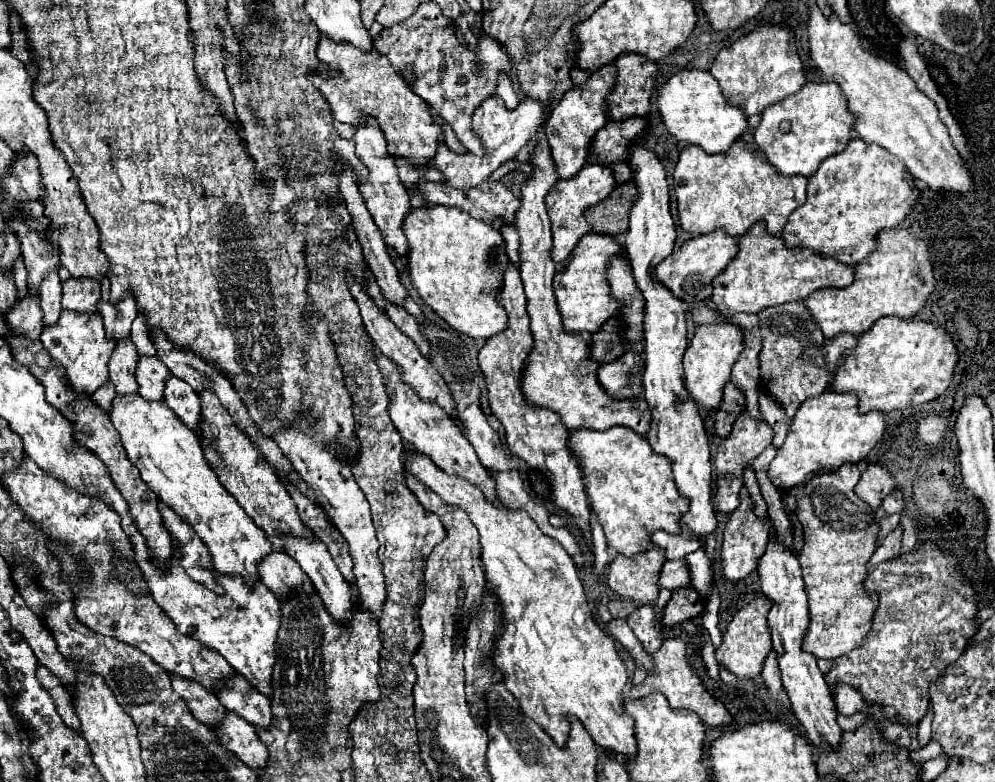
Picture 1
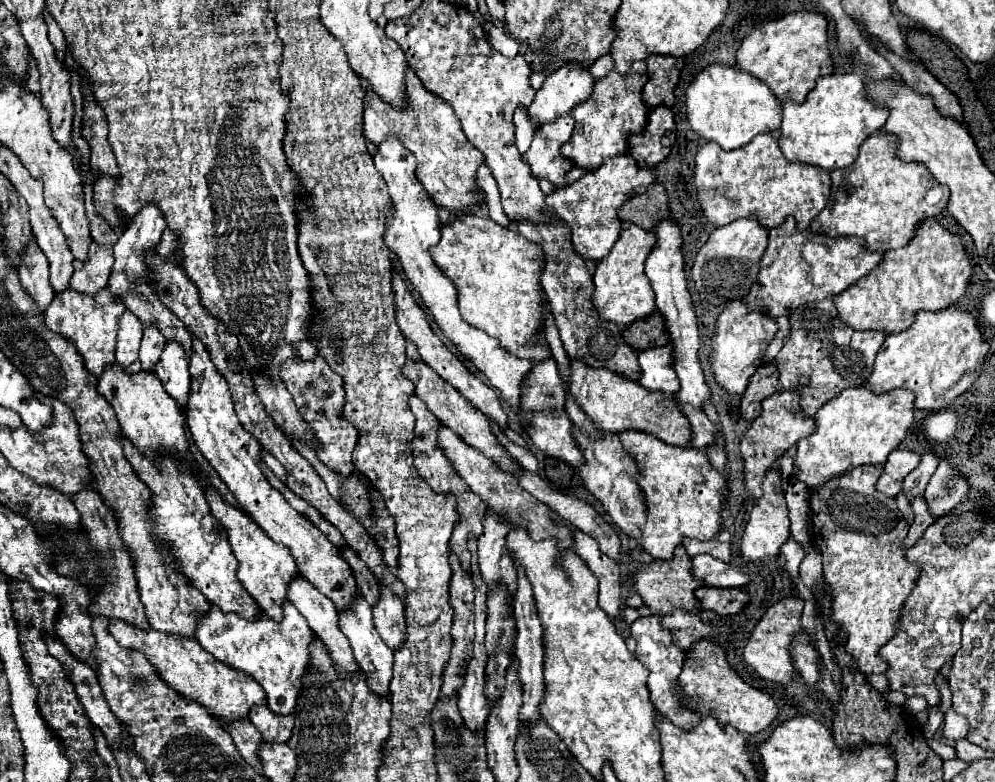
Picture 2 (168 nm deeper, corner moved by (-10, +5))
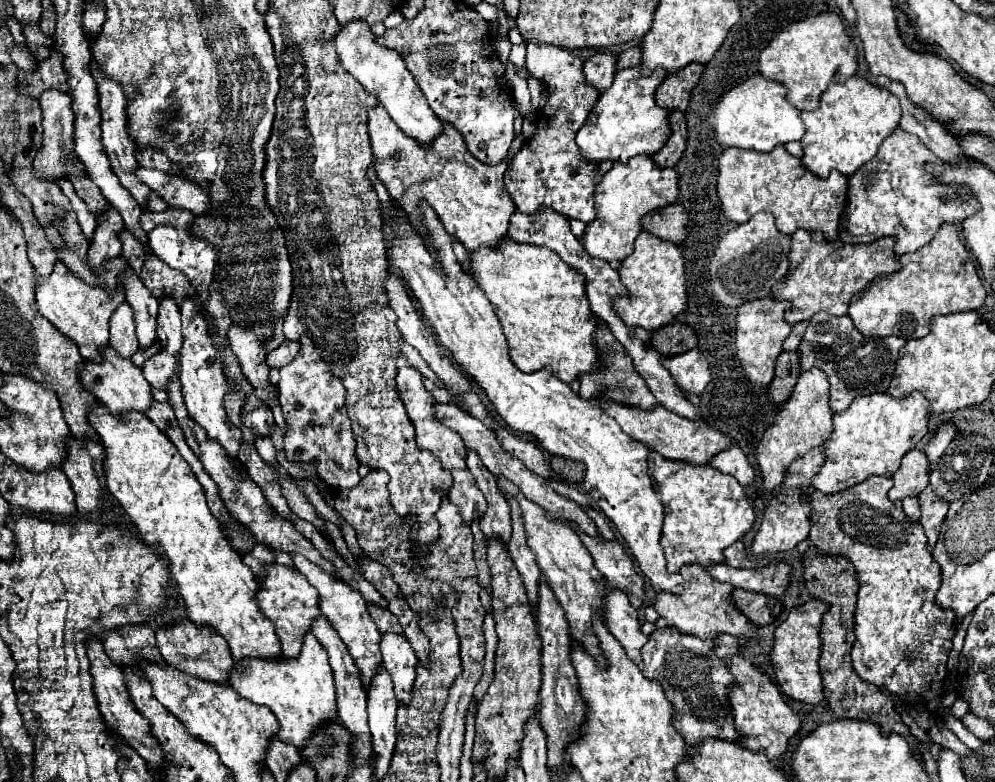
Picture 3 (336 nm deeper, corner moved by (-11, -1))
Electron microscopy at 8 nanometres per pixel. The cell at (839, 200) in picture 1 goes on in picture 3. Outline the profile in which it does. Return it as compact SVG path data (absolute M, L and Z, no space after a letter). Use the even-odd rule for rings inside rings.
M899 131L891 133L879 147L877 155L865 163L857 173L849 177L849 191L847 191L847 207L841 217L841 227L839 227L839 239L843 243L871 243L879 237L895 237L895 255L903 253L913 253L919 247L927 245L933 235L939 231L943 223L961 223L967 219L971 213L979 211L979 203L973 201L973 197L965 189L951 189L943 187L935 175L927 173L923 169L923 163L927 161L939 161L921 141L919 137Z

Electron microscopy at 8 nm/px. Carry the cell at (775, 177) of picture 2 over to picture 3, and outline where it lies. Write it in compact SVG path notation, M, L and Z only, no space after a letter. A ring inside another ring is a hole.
M783 145L769 153L731 147L719 157L717 197L721 201L723 215L735 223L745 223L755 213L767 211L773 213L777 229L785 235L791 235L795 229L805 229L809 233L821 231L825 239L835 241L839 217L847 201L847 177L835 171L827 179L815 177L803 169L801 161L789 155Z

